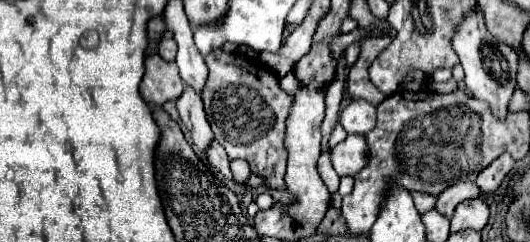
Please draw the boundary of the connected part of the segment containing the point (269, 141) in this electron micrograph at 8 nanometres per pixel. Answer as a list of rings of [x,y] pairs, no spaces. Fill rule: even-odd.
[[[215,50],[205,58],[209,78],[201,90],[207,120],[213,128],[215,140],[225,148],[231,160],[243,158],[249,162],[253,174],[265,176],[267,188],[283,190],[287,148],[283,144],[287,130],[287,116],[293,106],[293,96],[287,94],[273,70],[259,58],[255,62],[239,52]]]

